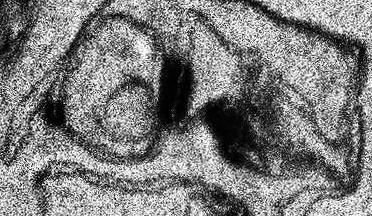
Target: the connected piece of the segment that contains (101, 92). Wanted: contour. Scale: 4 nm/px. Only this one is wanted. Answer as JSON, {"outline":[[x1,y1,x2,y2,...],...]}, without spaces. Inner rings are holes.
{"outline":[[110,17,100,22,97,30,90,32,76,50,77,62,68,66,65,90,61,93,63,125,101,154,114,158,141,157,153,147,158,132,157,112,161,109,161,92,167,81,167,58,152,33,122,17]]}

